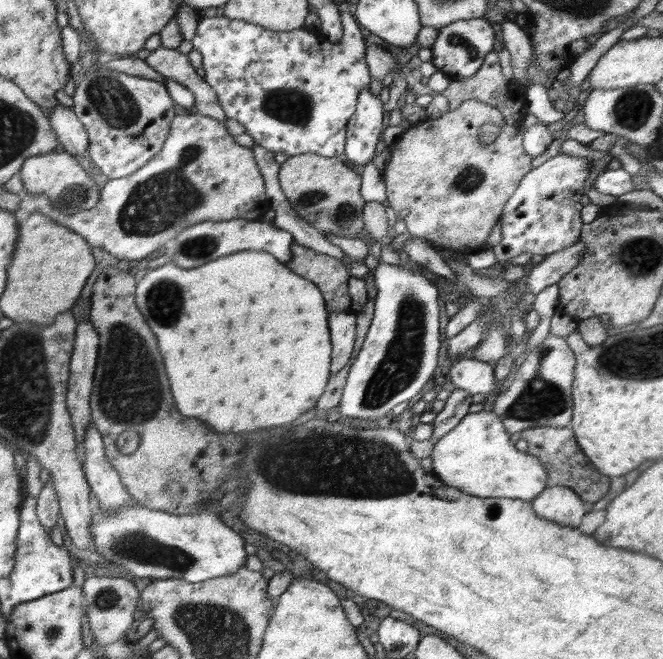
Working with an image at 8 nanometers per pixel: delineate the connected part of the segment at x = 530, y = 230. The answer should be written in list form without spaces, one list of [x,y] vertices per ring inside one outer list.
[[[560,152],[526,173],[499,216],[502,237],[491,248],[497,262],[505,263],[524,252],[547,255],[576,244],[582,228],[581,205],[576,203],[576,198],[583,192],[584,182],[591,171],[592,164],[585,158]]]

